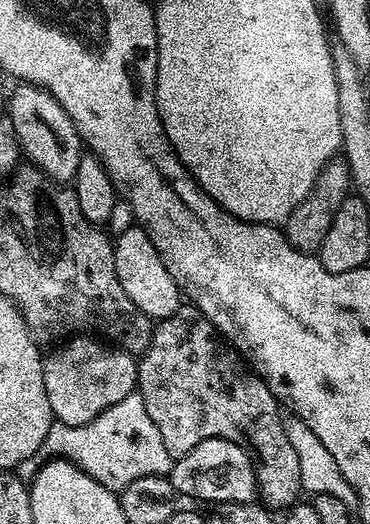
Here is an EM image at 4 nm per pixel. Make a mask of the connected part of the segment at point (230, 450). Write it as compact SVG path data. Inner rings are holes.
M214 437L199 442L190 453L173 462L168 478L179 496L214 501L217 505L250 503L258 495L256 471L247 450L226 438Z

